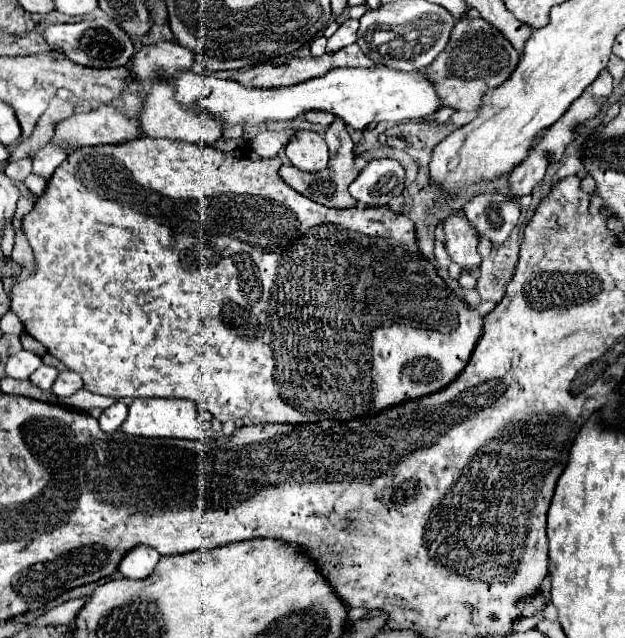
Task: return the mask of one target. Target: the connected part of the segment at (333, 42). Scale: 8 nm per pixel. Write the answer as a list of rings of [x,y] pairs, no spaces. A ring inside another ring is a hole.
[[[346,19],[340,29],[328,39],[328,45],[326,45],[326,51],[338,51],[350,43],[356,41],[356,31],[358,31],[358,21],[352,21],[352,19]]]

